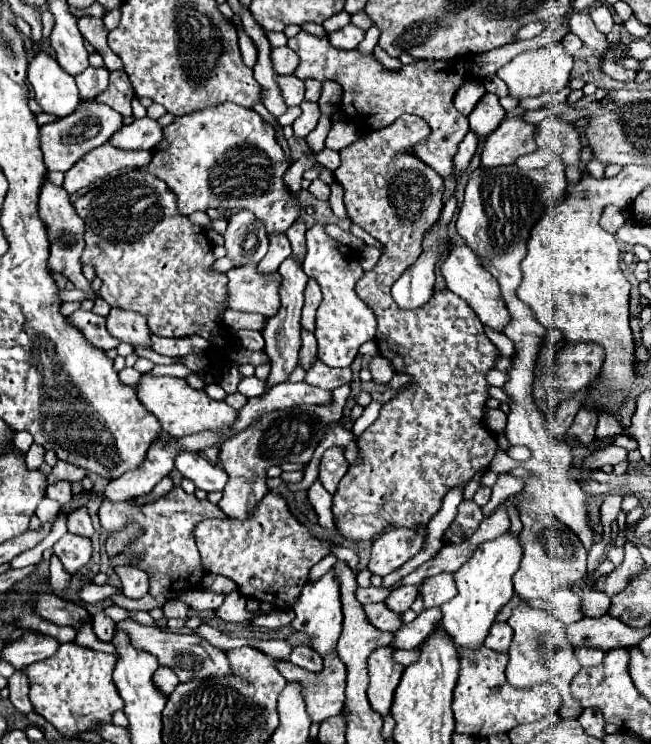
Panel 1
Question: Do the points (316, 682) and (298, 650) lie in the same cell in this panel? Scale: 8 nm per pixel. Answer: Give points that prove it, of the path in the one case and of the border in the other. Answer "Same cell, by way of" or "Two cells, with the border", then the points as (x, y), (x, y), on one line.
Two cells, with the border (288, 660), (291, 661), (293, 665), (298, 665), (303, 669), (307, 669), (307, 671), (318, 673), (321, 672), (321, 669), (323, 668), (323, 658)

